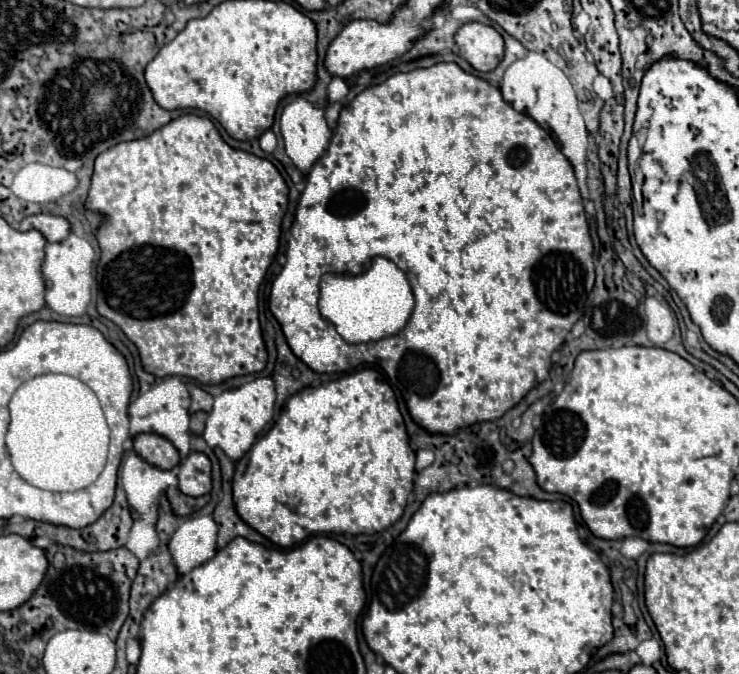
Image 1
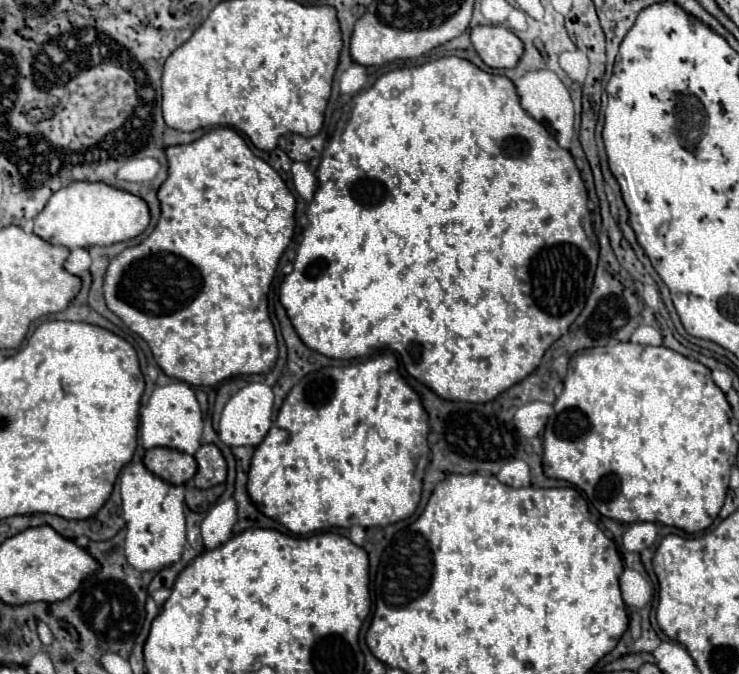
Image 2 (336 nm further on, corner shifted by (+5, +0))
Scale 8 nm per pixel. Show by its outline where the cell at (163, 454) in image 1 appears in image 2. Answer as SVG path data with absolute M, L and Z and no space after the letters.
M151 448L143 456L143 464L159 478L171 484L185 484L193 478L197 462L193 456L171 450L171 448Z

